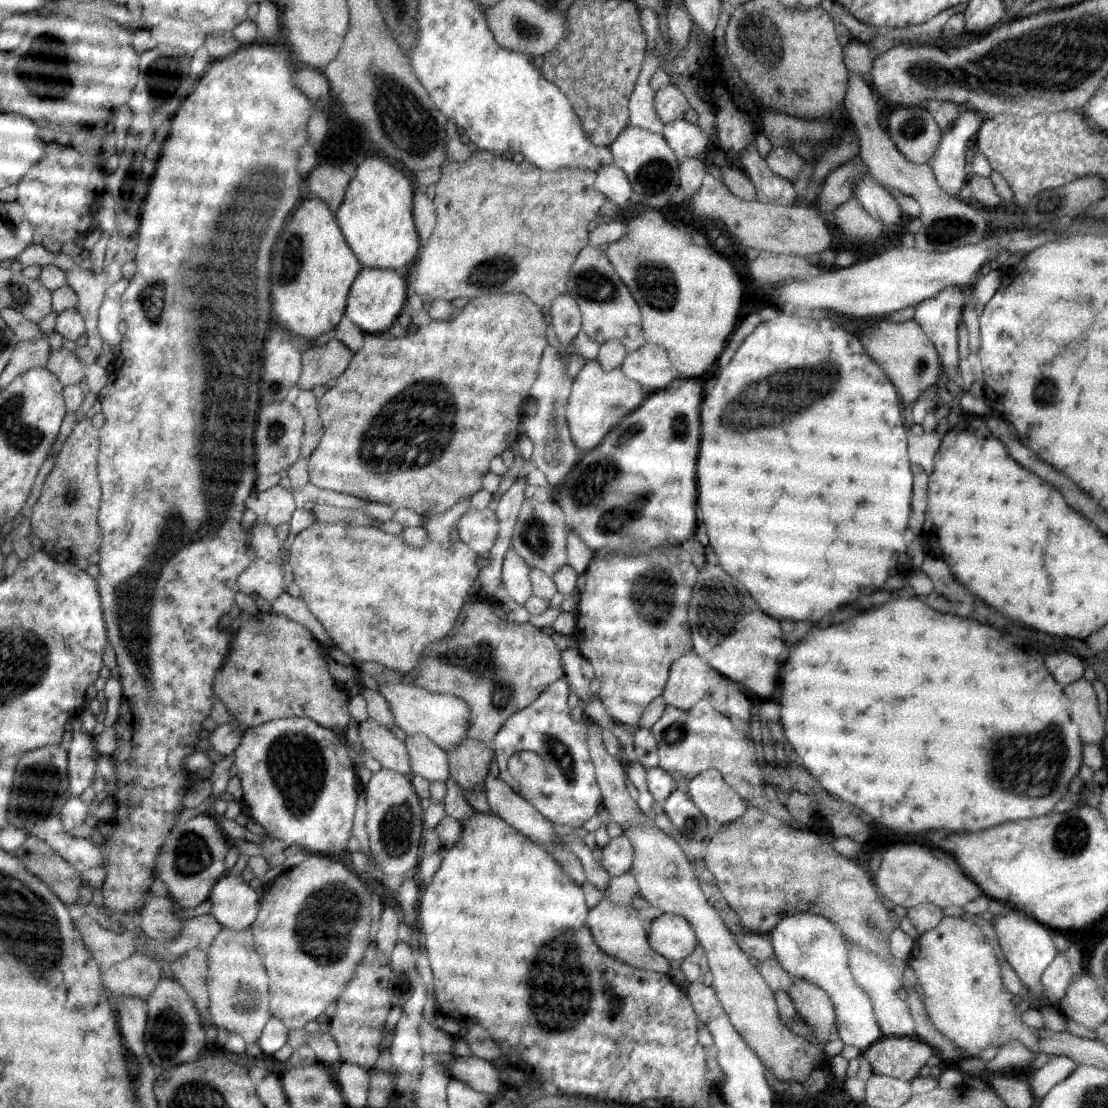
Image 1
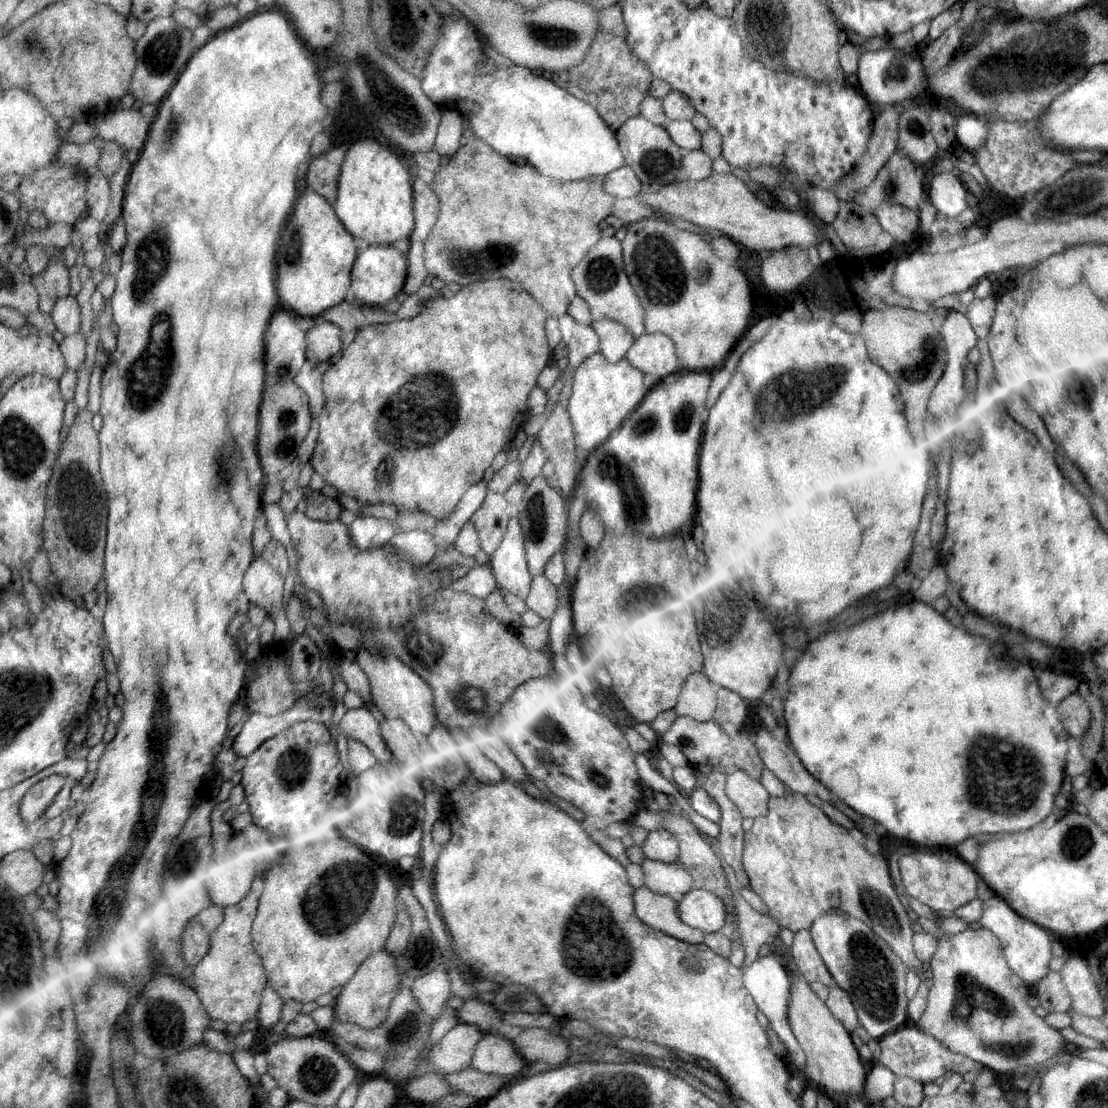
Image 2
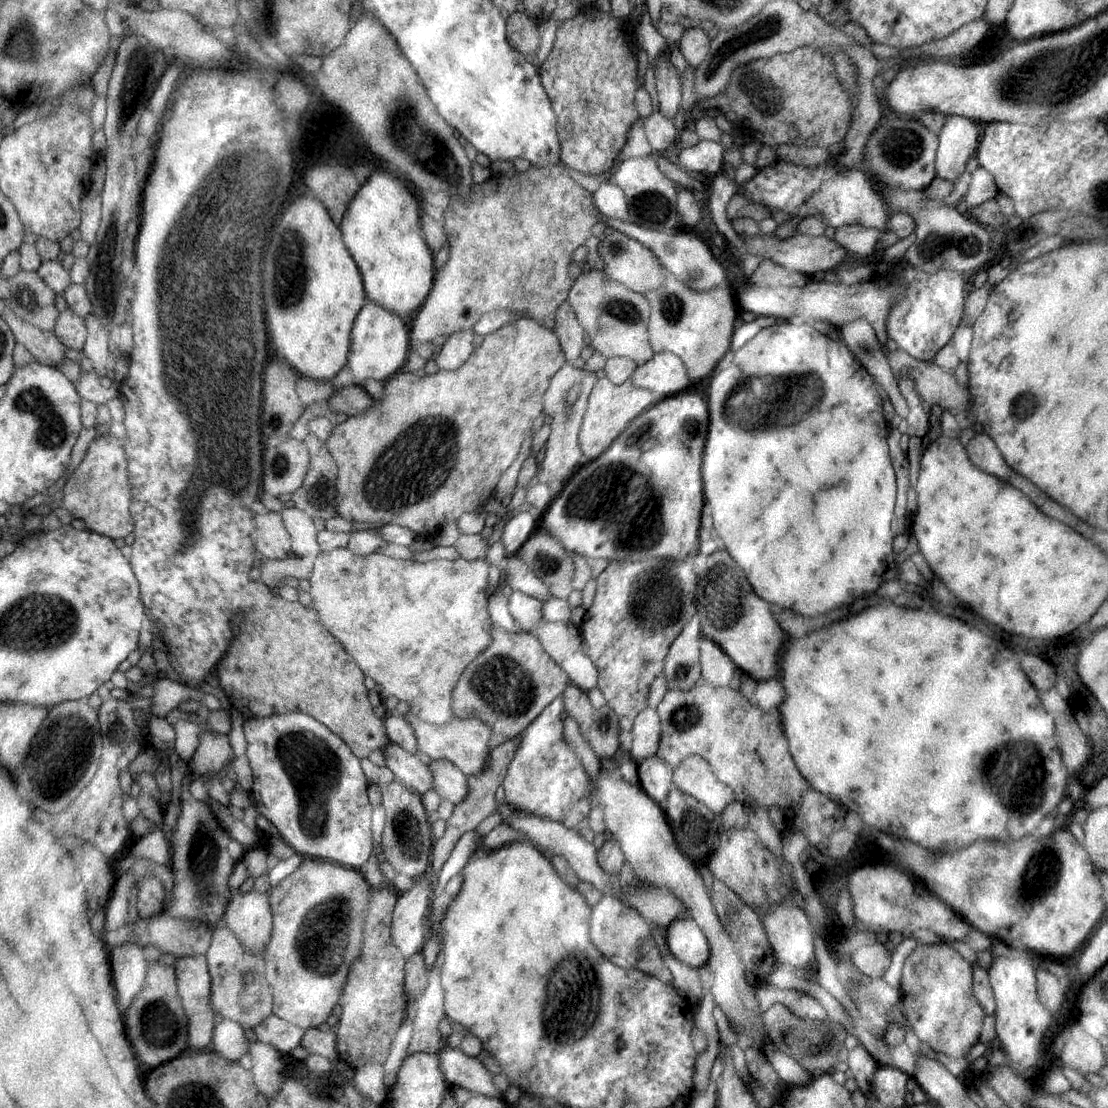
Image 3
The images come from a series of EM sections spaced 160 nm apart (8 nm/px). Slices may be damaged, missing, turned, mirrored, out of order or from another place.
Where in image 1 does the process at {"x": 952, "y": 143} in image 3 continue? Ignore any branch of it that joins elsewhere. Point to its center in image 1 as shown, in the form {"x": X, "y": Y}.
{"x": 947, "y": 164}

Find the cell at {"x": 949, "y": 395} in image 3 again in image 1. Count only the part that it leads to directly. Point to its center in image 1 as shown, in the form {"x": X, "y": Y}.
{"x": 903, "y": 351}

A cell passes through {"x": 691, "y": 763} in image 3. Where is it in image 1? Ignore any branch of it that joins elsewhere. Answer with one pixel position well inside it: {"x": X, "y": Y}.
{"x": 711, "y": 794}

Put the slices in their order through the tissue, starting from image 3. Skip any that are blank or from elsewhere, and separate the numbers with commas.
3, 1, 2

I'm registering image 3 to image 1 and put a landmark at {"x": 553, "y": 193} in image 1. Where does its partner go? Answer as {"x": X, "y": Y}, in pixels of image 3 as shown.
{"x": 561, "y": 214}

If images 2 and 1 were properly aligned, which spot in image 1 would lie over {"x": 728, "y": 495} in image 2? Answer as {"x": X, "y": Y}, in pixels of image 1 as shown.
{"x": 730, "y": 482}

